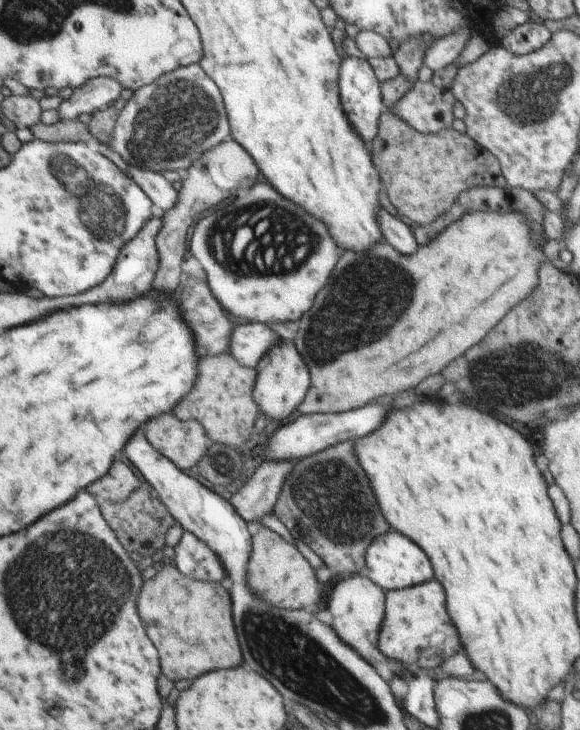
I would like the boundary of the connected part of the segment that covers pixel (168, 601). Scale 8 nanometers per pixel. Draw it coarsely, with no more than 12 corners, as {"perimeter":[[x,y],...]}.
{"perimeter":[[163,565],[136,606],[169,679],[242,662],[220,582]]}

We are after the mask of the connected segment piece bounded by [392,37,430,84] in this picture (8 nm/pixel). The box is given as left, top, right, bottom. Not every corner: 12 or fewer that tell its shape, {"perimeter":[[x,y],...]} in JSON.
{"perimeter":[[410,37],[392,54],[401,73],[414,84],[430,48]]}

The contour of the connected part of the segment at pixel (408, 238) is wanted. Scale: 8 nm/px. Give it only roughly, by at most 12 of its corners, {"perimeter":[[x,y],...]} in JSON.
{"perimeter":[[378,210],[382,236],[402,254],[419,245],[410,228],[388,210]]}

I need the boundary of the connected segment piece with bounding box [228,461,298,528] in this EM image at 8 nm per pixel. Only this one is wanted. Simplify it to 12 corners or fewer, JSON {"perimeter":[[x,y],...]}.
{"perimeter":[[266,461],[228,502],[252,528],[298,461]]}

